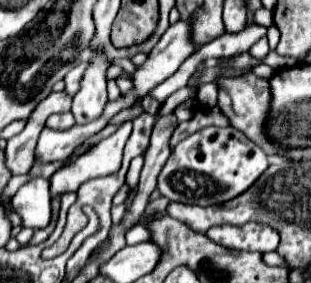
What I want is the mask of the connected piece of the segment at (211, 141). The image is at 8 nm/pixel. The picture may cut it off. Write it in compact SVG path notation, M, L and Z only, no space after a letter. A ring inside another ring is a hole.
M209 126L191 134L171 150L171 156L157 178L157 188L161 196L173 202L199 206L219 204L247 190L247 186L251 186L267 170L267 166L267 154L243 132L235 130L233 126Z

